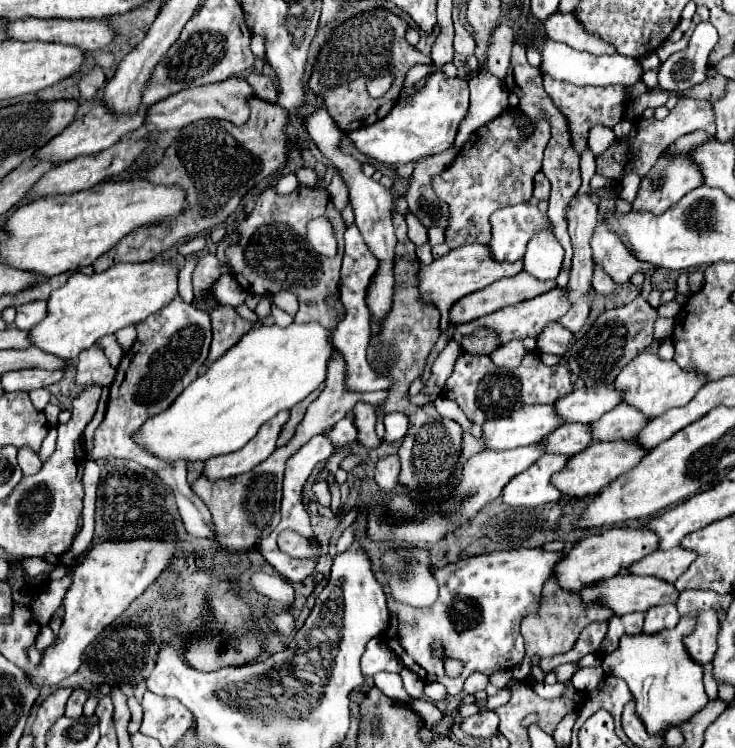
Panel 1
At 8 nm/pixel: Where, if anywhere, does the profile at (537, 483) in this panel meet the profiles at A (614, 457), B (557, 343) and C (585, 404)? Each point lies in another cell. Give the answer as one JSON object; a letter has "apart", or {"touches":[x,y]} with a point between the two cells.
{"A":{"touches":[553,474]},"B":"apart","C":"apart"}

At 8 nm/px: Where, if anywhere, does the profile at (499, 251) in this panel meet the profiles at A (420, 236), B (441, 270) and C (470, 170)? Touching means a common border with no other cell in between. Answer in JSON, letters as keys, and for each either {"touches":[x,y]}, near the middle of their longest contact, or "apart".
{"A":"apart","B":{"touches":[500,261]},"C":{"touches":[498,209]}}

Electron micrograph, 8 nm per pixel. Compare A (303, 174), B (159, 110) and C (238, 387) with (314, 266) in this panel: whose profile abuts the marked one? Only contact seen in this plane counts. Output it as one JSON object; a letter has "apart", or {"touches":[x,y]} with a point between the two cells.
{"A":{"touches":[307,186]},"B":"apart","C":{"touches":[317,323]}}

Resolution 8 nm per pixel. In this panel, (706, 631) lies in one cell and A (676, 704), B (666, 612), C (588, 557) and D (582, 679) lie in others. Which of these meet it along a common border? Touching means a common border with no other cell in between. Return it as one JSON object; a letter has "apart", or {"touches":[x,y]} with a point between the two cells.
{"A":{"touches":[686,646]},"B":"apart","C":"apart","D":"apart"}

